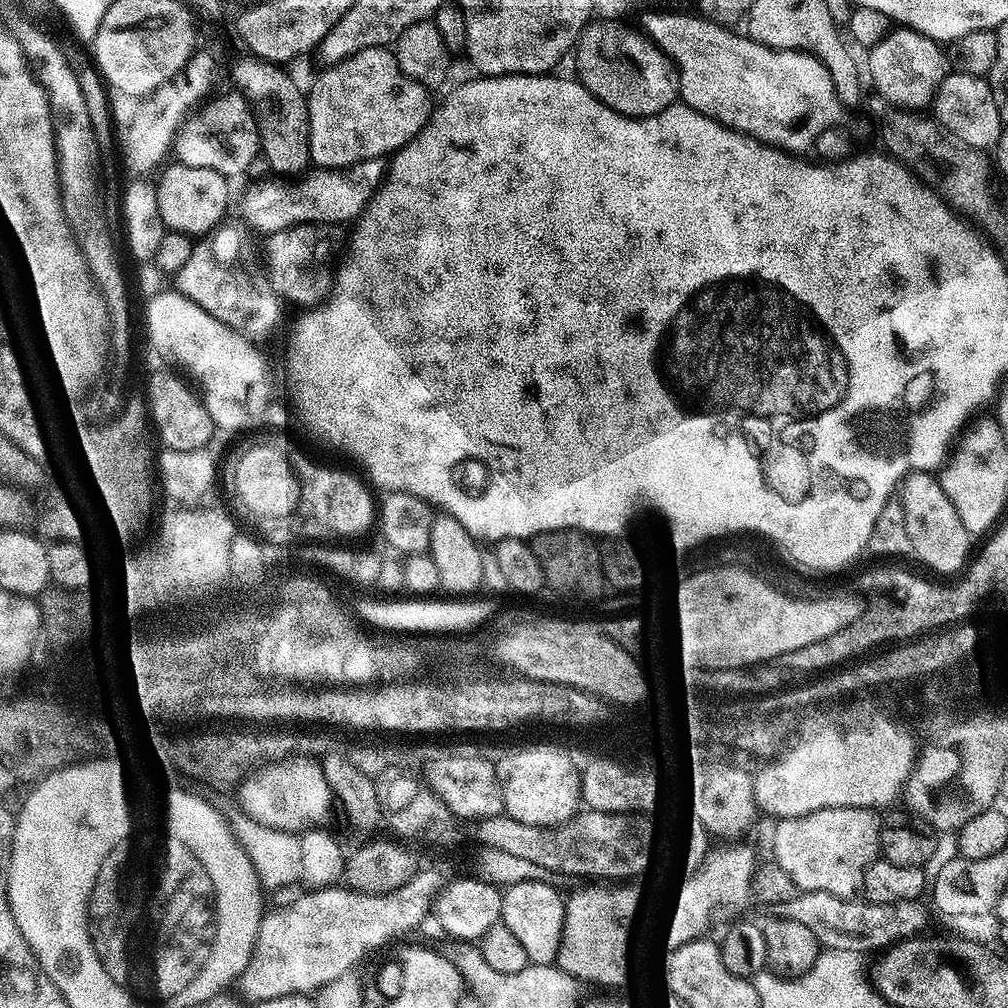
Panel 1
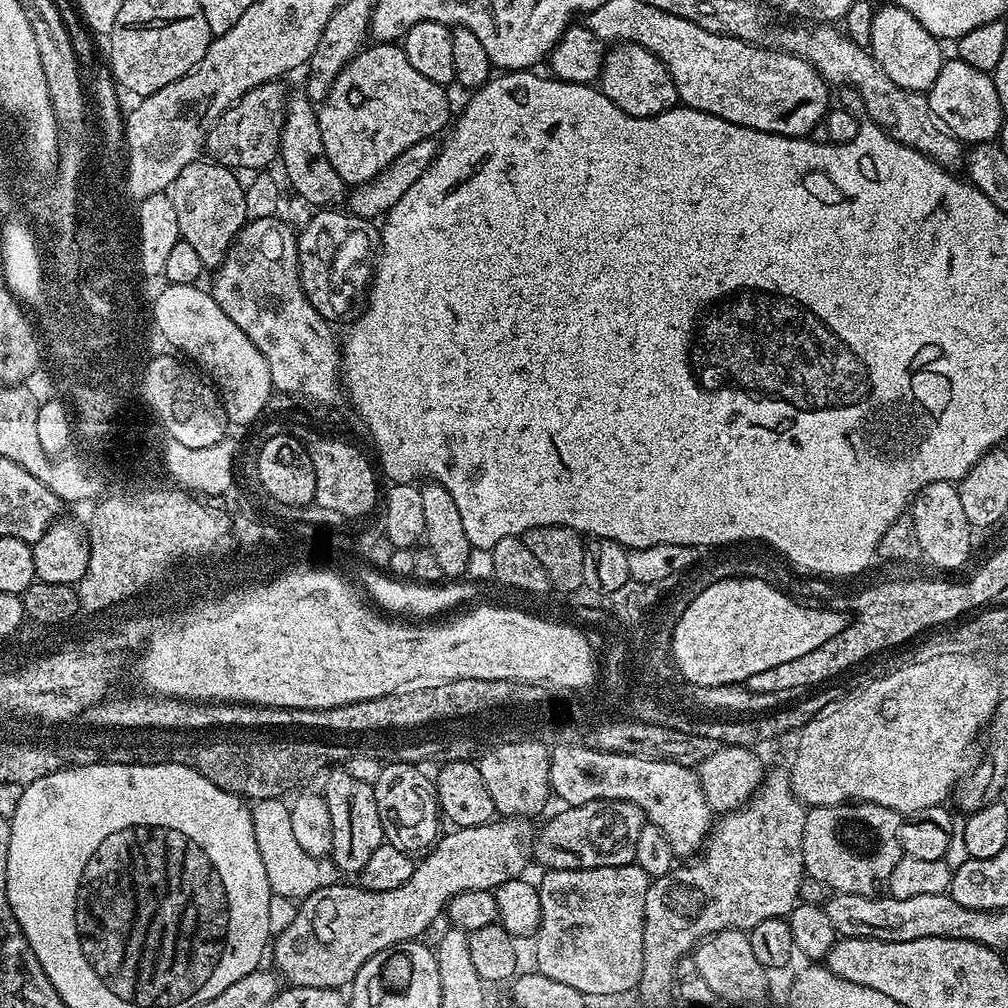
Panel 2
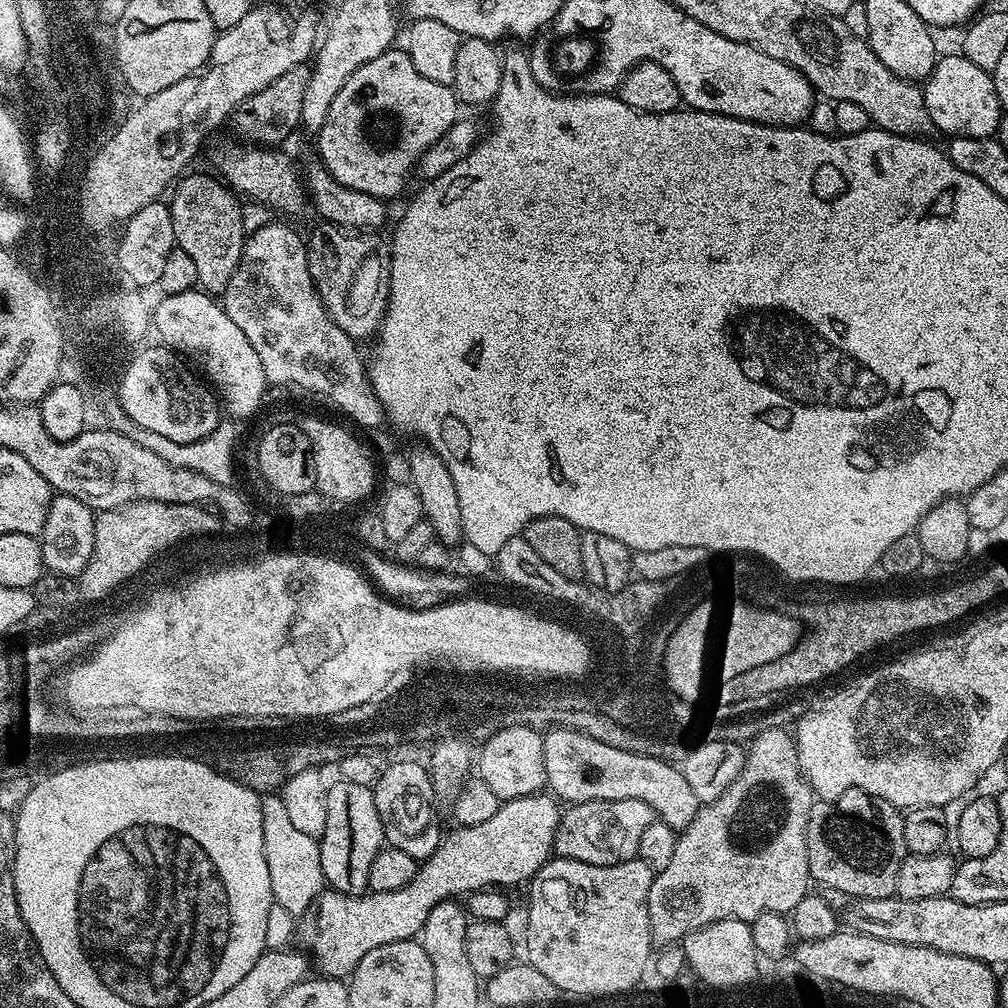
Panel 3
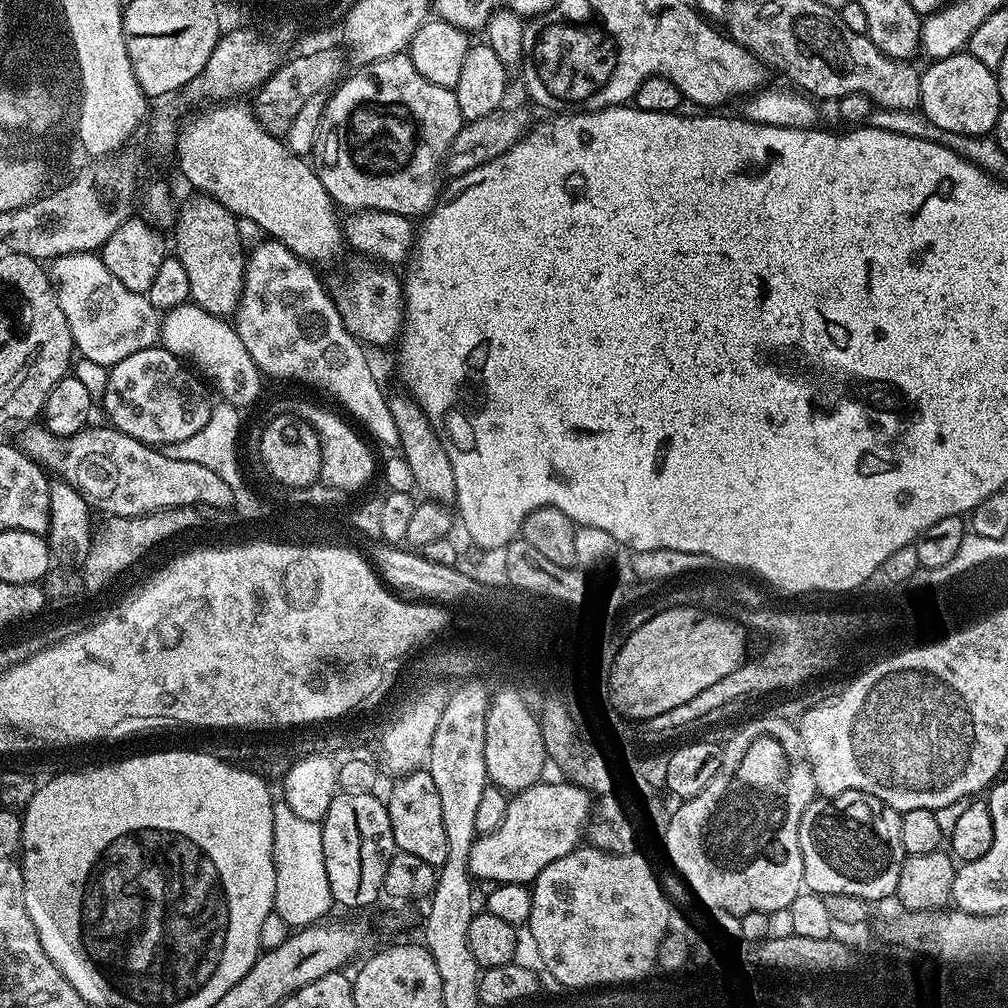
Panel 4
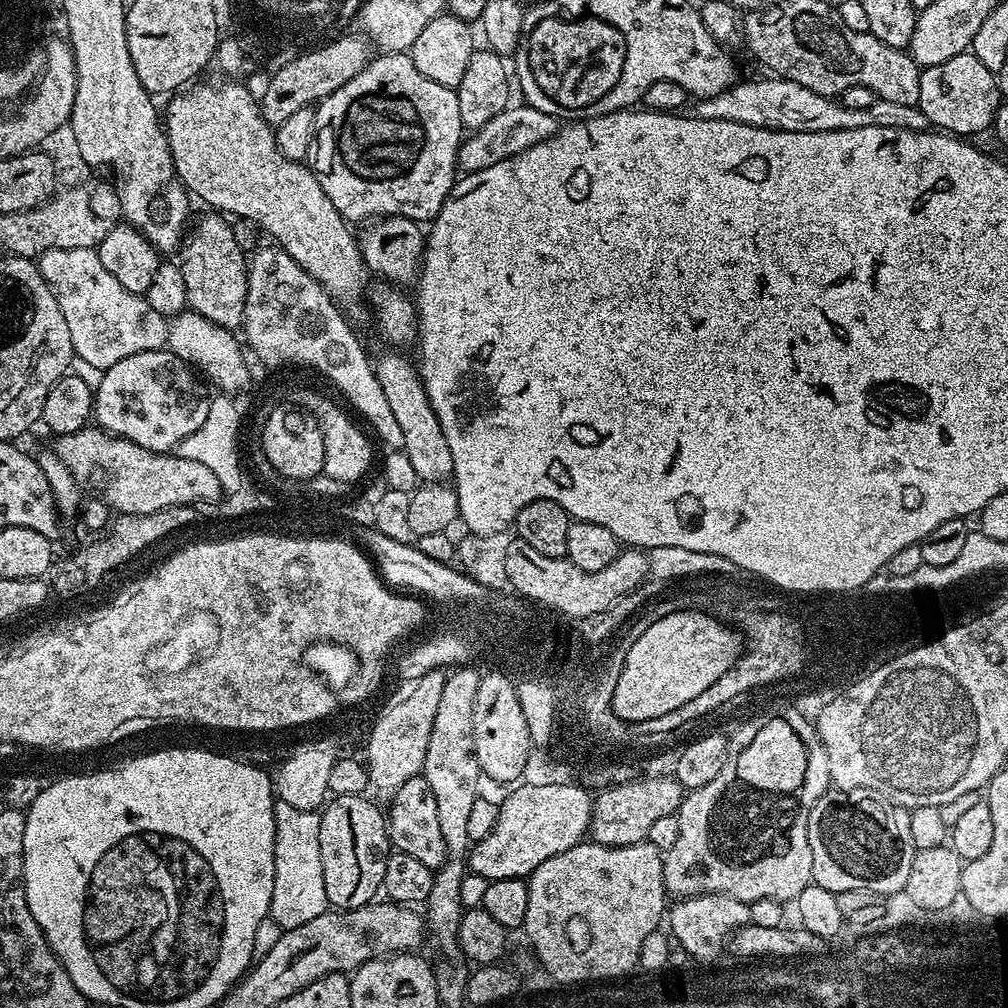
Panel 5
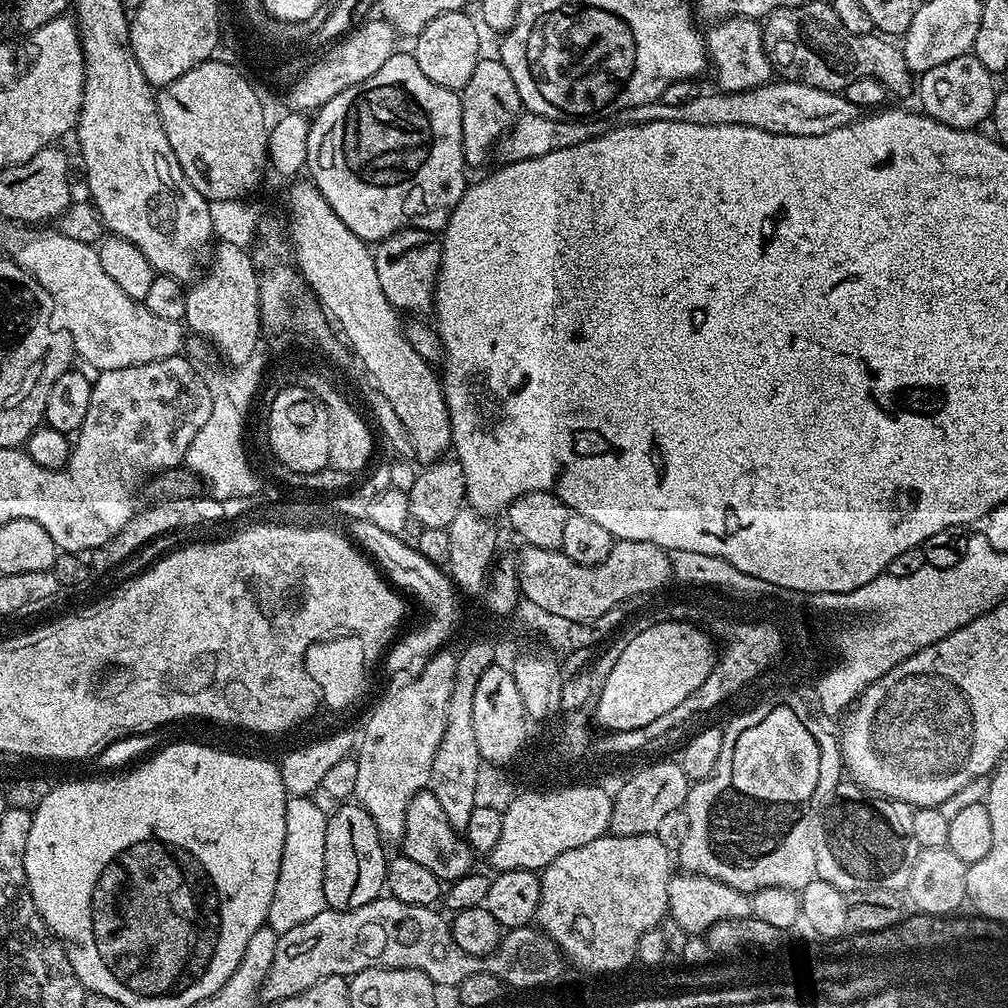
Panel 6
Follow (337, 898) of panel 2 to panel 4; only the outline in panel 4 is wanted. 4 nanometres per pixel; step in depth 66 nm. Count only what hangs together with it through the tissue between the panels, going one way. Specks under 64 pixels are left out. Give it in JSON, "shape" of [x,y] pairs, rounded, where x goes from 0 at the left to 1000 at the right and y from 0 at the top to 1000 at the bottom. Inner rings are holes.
{"shape":[[[541,776],[530,777],[511,787],[503,795],[496,817],[471,830],[463,862],[473,874],[523,878],[546,855],[570,844],[585,801],[584,787],[563,776]]]}

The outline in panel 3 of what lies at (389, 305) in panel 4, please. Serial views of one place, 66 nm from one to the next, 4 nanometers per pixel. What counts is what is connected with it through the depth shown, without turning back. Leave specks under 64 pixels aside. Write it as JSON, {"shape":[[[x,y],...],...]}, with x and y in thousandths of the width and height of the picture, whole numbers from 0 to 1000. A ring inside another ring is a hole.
{"shape":[[[324,220],[314,223],[305,243],[306,263],[323,312],[348,337],[360,339],[364,333],[372,334],[385,306],[386,247],[377,243],[376,233],[361,228],[344,230]]]}

